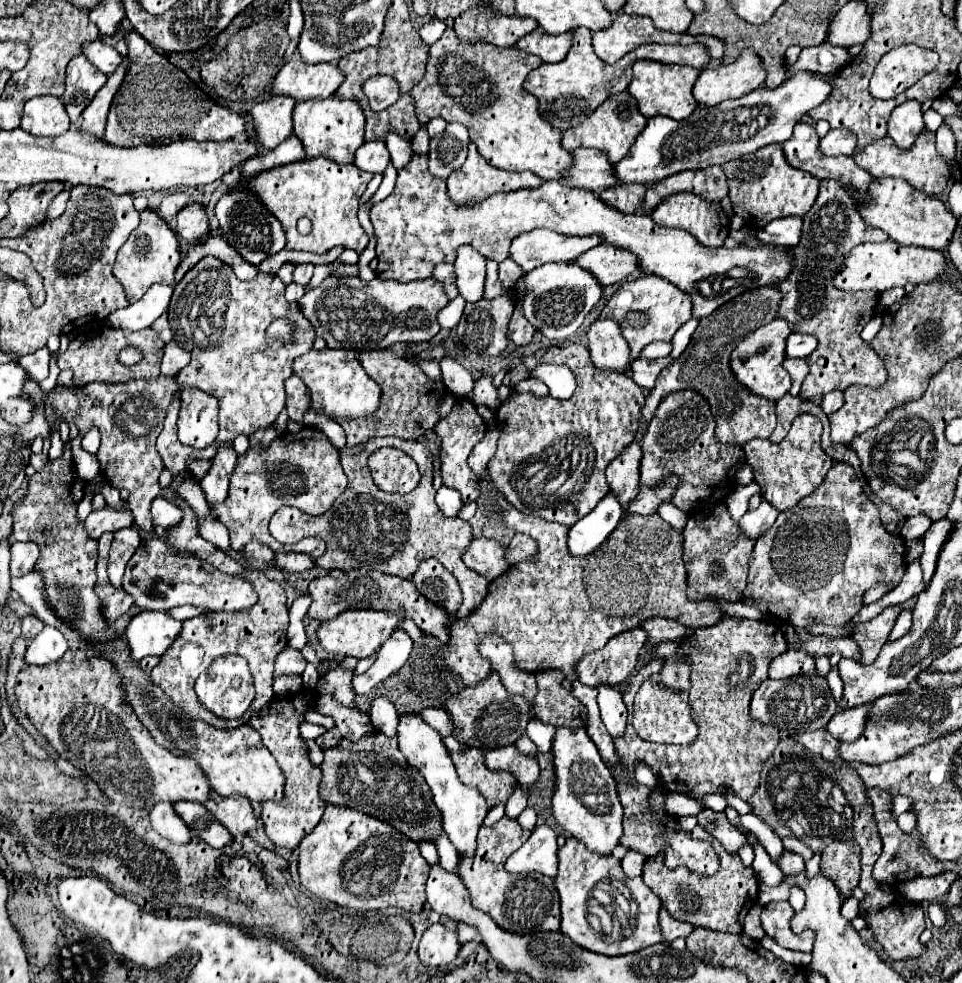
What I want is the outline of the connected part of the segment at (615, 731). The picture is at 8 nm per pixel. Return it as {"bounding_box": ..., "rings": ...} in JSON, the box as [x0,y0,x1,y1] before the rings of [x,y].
{"bounding_box":[597,685,627,737],"rings":[[[611,685],[597,687],[597,703],[601,711],[601,721],[611,737],[623,735],[627,723],[627,707],[621,699],[621,691]]]}

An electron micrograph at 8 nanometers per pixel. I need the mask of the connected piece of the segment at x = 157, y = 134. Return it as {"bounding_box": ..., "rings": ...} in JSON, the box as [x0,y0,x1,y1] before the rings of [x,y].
{"bounding_box":[103,31,247,147],"rings":[[[131,31],[125,41],[129,45],[127,57],[131,59],[131,67],[109,109],[103,135],[107,143],[135,147],[145,143],[167,145],[177,139],[225,141],[243,135],[247,121],[241,115],[211,101],[183,71],[173,67],[167,57],[159,55],[141,35]]]}

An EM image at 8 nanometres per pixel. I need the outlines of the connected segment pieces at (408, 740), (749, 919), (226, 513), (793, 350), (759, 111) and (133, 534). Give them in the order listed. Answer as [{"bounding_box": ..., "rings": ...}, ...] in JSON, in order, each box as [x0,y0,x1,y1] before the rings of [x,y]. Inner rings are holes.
[{"bounding_box":[397,711,489,855],"rings":[[[411,711],[411,713],[403,713],[399,717],[397,741],[399,741],[399,749],[405,755],[407,763],[411,767],[419,769],[419,773],[423,773],[423,777],[431,789],[435,807],[439,809],[439,813],[443,817],[443,831],[449,835],[449,839],[453,841],[453,845],[457,847],[459,853],[473,855],[473,851],[477,847],[477,841],[475,841],[477,831],[489,811],[485,797],[475,787],[467,787],[459,781],[455,765],[451,761],[451,755],[441,739],[441,735],[423,721],[421,713]]]},{"bounding_box":[743,905,765,941],"rings":[[[755,905],[755,907],[747,913],[747,917],[745,917],[745,929],[743,929],[743,933],[745,933],[747,937],[751,937],[753,941],[761,941],[761,939],[765,937],[763,927],[761,927],[761,921],[759,921],[759,915],[761,915],[761,907]]]},{"bounding_box":[211,427,347,559],"rings":[[[303,427],[299,433],[289,435],[289,437],[281,435],[275,441],[271,441],[267,449],[257,449],[257,451],[249,449],[249,451],[237,457],[237,465],[231,475],[227,501],[219,505],[211,505],[217,519],[229,529],[231,549],[239,551],[249,541],[259,539],[267,543],[275,553],[295,551],[295,553],[309,553],[313,559],[321,557],[321,553],[327,547],[323,539],[307,539],[295,545],[281,545],[279,541],[271,537],[269,529],[257,529],[257,523],[259,527],[265,527],[271,515],[279,507],[285,507],[285,505],[297,507],[309,515],[327,513],[333,507],[335,499],[347,489],[347,477],[339,463],[339,451],[315,427]],[[257,463],[267,463],[267,465],[257,471]],[[315,463],[323,463],[323,469]]]},{"bounding_box":[787,333,817,357],"rings":[[[791,333],[787,339],[787,357],[809,357],[817,347],[817,337],[807,333]]]},{"bounding_box":[615,71,833,185],"rings":[[[799,71],[775,89],[759,87],[739,99],[727,99],[715,107],[697,107],[697,111],[681,123],[667,117],[651,117],[631,145],[627,157],[615,165],[615,175],[625,185],[657,183],[679,171],[723,165],[731,159],[755,153],[765,145],[783,143],[791,137],[795,123],[821,105],[831,95],[831,89],[833,85],[825,75]],[[757,117],[769,117],[769,123],[759,127]]]},{"bounding_box":[107,527,141,587],"rings":[[[127,527],[127,529],[121,529],[115,533],[115,539],[113,539],[113,545],[109,551],[109,567],[107,567],[109,579],[115,587],[121,587],[123,571],[139,545],[141,545],[141,537],[139,537],[137,529]]]}]

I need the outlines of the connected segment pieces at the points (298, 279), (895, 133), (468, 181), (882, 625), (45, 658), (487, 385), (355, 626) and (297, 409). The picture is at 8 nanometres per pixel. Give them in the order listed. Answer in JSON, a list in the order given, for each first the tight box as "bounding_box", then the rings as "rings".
[{"bounding_box":[293,263,313,285],"rings":[[[307,263],[307,265],[297,265],[295,267],[295,273],[293,273],[293,283],[299,283],[299,285],[307,285],[309,279],[313,275],[313,265]]]},{"bounding_box":[887,101,925,149],"rings":[[[905,101],[893,109],[889,123],[887,123],[887,135],[895,141],[897,147],[909,149],[923,127],[925,127],[925,123],[923,123],[921,103]]]},{"bounding_box":[447,143,543,205],"rings":[[[469,143],[469,155],[467,161],[455,169],[449,179],[447,179],[447,189],[449,189],[449,197],[457,203],[457,205],[471,205],[471,203],[479,203],[487,197],[491,197],[493,193],[499,191],[517,191],[517,189],[535,189],[539,187],[543,181],[531,173],[531,171],[521,171],[521,173],[509,173],[503,169],[497,169],[493,165],[489,165],[477,151],[477,147],[473,143]]]},{"bounding_box":[853,597,917,665],"rings":[[[911,597],[911,599],[905,601],[905,603],[889,605],[889,607],[887,607],[883,613],[879,613],[875,619],[871,619],[871,621],[867,621],[867,623],[855,625],[855,635],[853,635],[853,639],[857,641],[857,645],[859,645],[861,651],[863,651],[863,659],[861,659],[863,665],[871,665],[871,663],[877,659],[877,655],[879,655],[881,647],[885,645],[885,641],[887,641],[887,637],[889,637],[889,633],[891,633],[891,629],[893,629],[893,625],[895,625],[899,613],[901,613],[903,609],[913,611],[913,609],[915,609],[915,601],[917,601],[917,599]]]},{"bounding_box":[25,625,69,665],"rings":[[[47,625],[27,647],[25,661],[33,665],[47,665],[47,663],[59,661],[67,649],[69,647],[67,647],[67,639],[63,637],[63,633]]]},{"bounding_box":[473,375,498,409],"rings":[[[485,375],[477,380],[473,388],[473,400],[477,405],[495,409],[498,402],[498,391],[492,391],[493,376]]]},{"bounding_box":[317,609,403,659],"rings":[[[351,609],[351,611],[343,611],[341,615],[337,615],[331,621],[323,621],[317,627],[317,639],[329,655],[365,659],[365,657],[373,655],[379,649],[379,645],[383,645],[383,641],[387,641],[387,637],[391,637],[393,629],[399,625],[401,619],[403,619],[403,613],[387,613],[387,611],[373,611],[373,609]]]},{"bounding_box":[285,375,309,423],"rings":[[[291,375],[285,381],[285,395],[287,395],[287,413],[289,419],[303,423],[303,413],[309,407],[309,395],[307,395],[307,385],[297,375]]]}]

